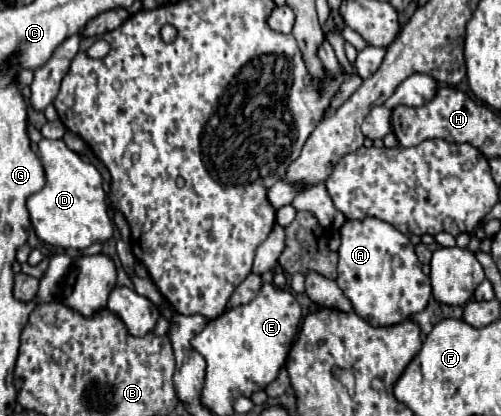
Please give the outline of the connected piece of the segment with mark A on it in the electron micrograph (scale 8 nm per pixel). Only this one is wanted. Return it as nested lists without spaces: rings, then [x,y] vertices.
[[[366,218],[358,222],[346,222],[340,228],[340,248],[338,248],[338,286],[344,292],[344,296],[352,302],[354,312],[370,322],[372,326],[392,326],[406,318],[410,318],[416,312],[422,312],[428,298],[430,298],[430,278],[422,272],[422,264],[414,254],[414,246],[400,230],[390,226],[388,222],[382,222],[378,218]]]

